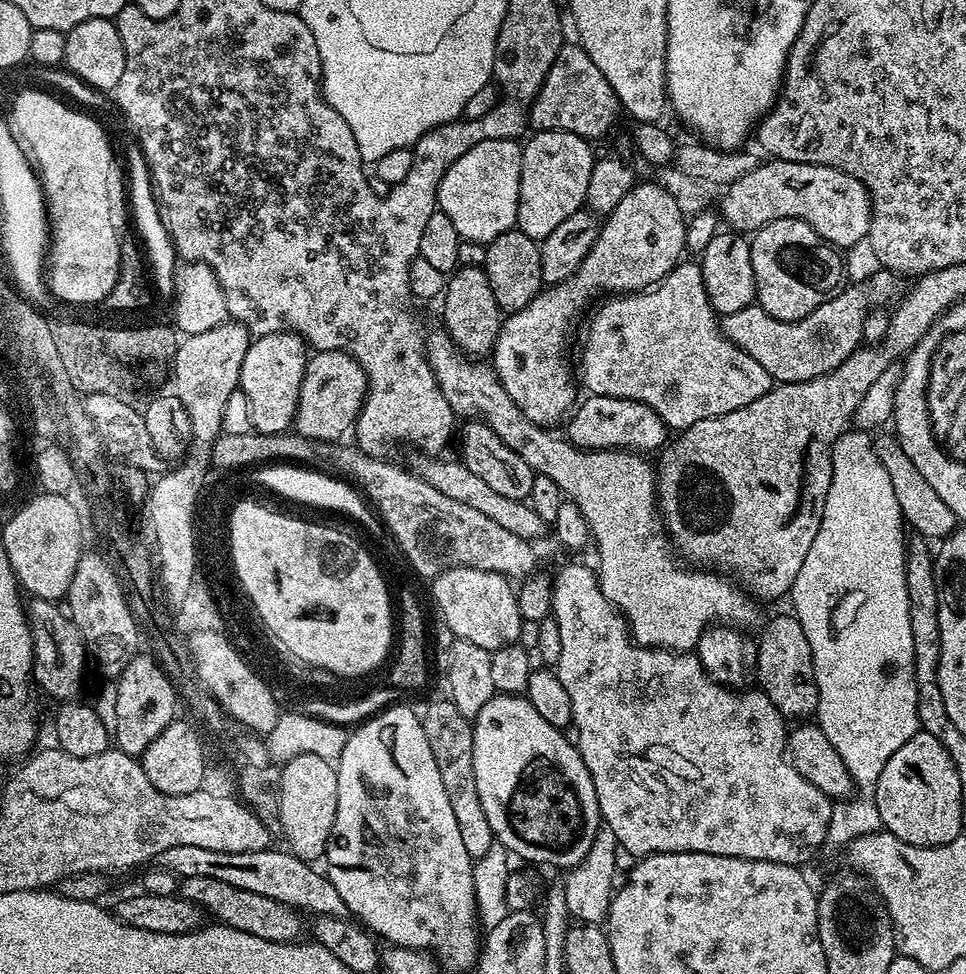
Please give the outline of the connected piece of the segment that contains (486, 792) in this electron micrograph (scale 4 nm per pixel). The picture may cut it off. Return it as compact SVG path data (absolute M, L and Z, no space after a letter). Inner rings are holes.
M497 694L482 706L482 710L474 717L472 737L474 738L474 782L478 782L478 798L482 798L482 810L486 810L486 822L490 822L490 830L495 843L504 847L505 852L513 857L521 856L532 864L549 864L552 868L567 870L578 866L586 854L590 854L590 846L594 846L594 838L602 827L600 819L600 807L598 806L598 794L594 794L594 782L590 778L590 770L580 757L580 750L571 739L564 737L565 733L559 728L550 726L546 718L538 715L538 710L530 706L530 702L523 696L506 696Z

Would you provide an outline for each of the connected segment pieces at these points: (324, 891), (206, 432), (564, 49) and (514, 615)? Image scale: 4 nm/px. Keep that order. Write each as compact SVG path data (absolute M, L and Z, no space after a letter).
M170 846L170 850L162 850L162 854L156 856L154 864L157 869L172 872L180 880L219 878L230 886L238 886L238 890L263 894L266 898L274 898L274 902L282 902L304 914L312 912L313 917L333 916L345 919L349 915L346 902L342 902L342 894L334 890L334 882L330 882L321 869L319 872L309 861L300 860L287 850L276 851L275 847L227 852L206 850L203 846Z
M225 322L214 326L214 330L205 330L203 334L184 336L177 343L176 359L170 365L170 372L176 375L174 394L186 406L190 418L192 443L186 453L187 458L205 456L211 461L214 456L212 447L217 447L222 436L223 411L226 410L230 394L240 387L242 358L250 343L250 333L242 324Z
M566 42L561 46L554 66L550 66L540 93L532 101L530 124L541 132L569 132L589 142L596 142L599 136L611 130L616 112L620 111L614 90L610 90L610 82L606 82L602 70L590 62L590 54L586 54L579 43Z
M448 568L431 577L430 584L432 600L455 639L474 642L474 646L482 646L487 652L517 643L522 619L509 577L477 568Z

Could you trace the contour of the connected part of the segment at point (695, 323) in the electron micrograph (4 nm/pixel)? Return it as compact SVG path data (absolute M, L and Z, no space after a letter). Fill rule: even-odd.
M681 262L673 268L669 276L665 276L659 284L652 285L651 288L644 289L643 292L634 292L631 294L612 294L607 297L605 304L600 304L596 308L596 313L588 320L588 333L584 336L584 349L580 352L580 364L578 360L578 376L588 387L587 391L594 395L612 395L614 398L636 399L638 402L645 403L654 410L655 414L661 418L662 422L669 429L683 430L694 426L694 422L702 422L702 418L714 418L718 414L730 414L730 410L742 410L742 406L750 406L754 398L762 398L762 394L771 392L774 387L774 381L766 370L750 354L746 354L734 342L730 342L728 337L722 331L721 321L718 314L710 306L706 286L702 282L702 270L699 263Z

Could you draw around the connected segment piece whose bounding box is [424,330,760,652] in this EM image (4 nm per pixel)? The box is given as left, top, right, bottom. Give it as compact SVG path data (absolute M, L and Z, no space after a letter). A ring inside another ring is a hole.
M444 330L427 333L424 353L428 355L438 386L442 386L442 394L446 394L446 402L450 402L457 417L483 420L494 434L498 434L498 438L502 438L502 442L506 442L506 446L510 446L510 450L514 450L514 454L518 454L518 458L522 458L522 462L526 462L526 466L530 466L538 476L554 478L565 497L573 500L582 510L592 531L594 546L596 542L602 594L613 606L620 609L633 641L641 648L666 648L669 652L687 652L695 649L701 634L717 622L737 630L748 630L759 618L757 601L727 575L716 570L685 566L678 559L668 533L664 531L664 521L660 519L656 499L657 469L653 461L652 464L648 461L651 459L635 451L585 451L569 443L567 439L555 440L548 433L551 431L547 427L530 422L530 418L526 418L522 410L518 410L514 398L506 394L506 390L496 378L495 371L487 363L477 362L461 352Z

